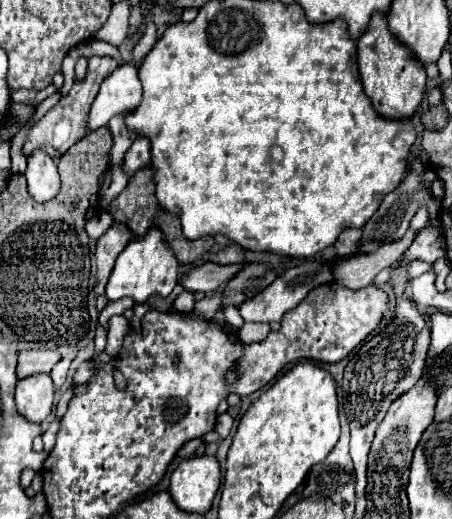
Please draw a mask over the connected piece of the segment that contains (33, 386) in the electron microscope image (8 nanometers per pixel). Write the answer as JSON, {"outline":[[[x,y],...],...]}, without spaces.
{"outline":[[[32,375],[16,385],[16,409],[30,423],[40,425],[52,411],[54,387],[50,375]]]}

